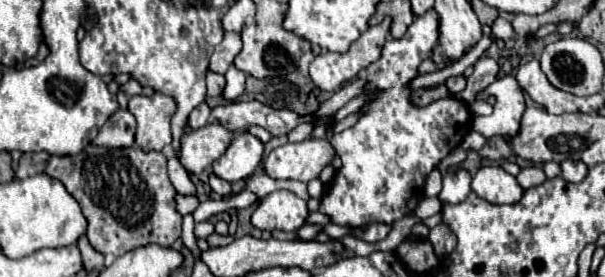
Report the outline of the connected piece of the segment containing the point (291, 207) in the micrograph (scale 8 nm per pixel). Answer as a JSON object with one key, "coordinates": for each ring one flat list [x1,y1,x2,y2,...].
{"coordinates":[[273,191,257,203,251,215,251,223,261,231,297,231,301,225,305,225,307,215,309,211,303,199,291,191]]}

